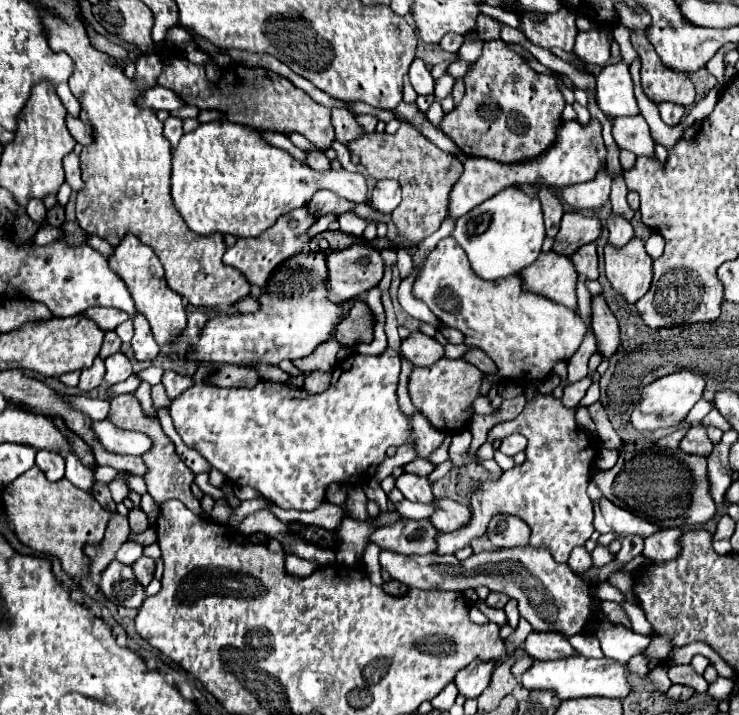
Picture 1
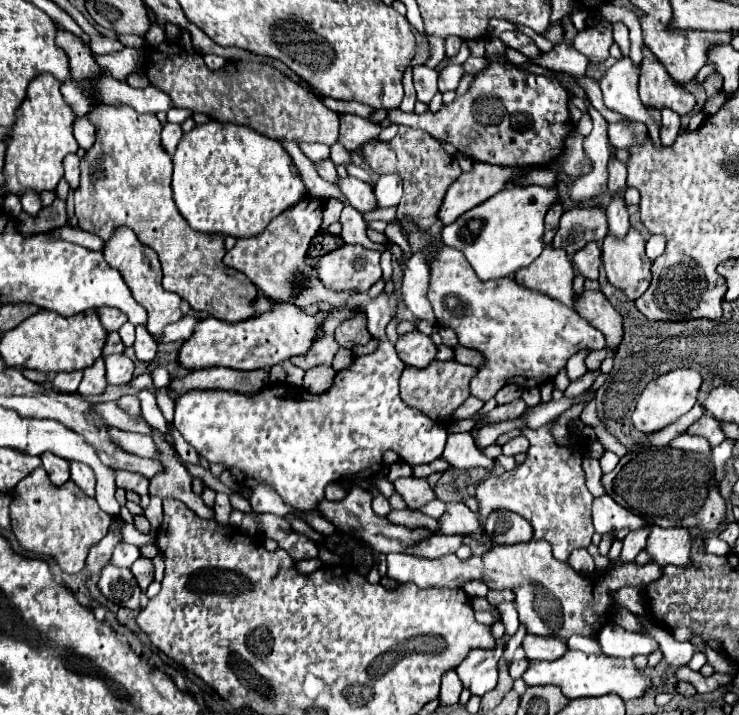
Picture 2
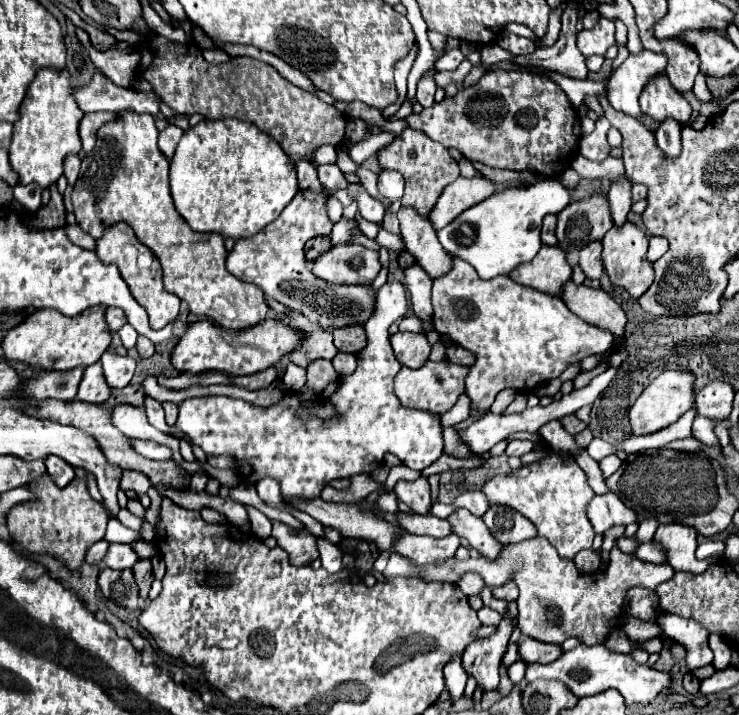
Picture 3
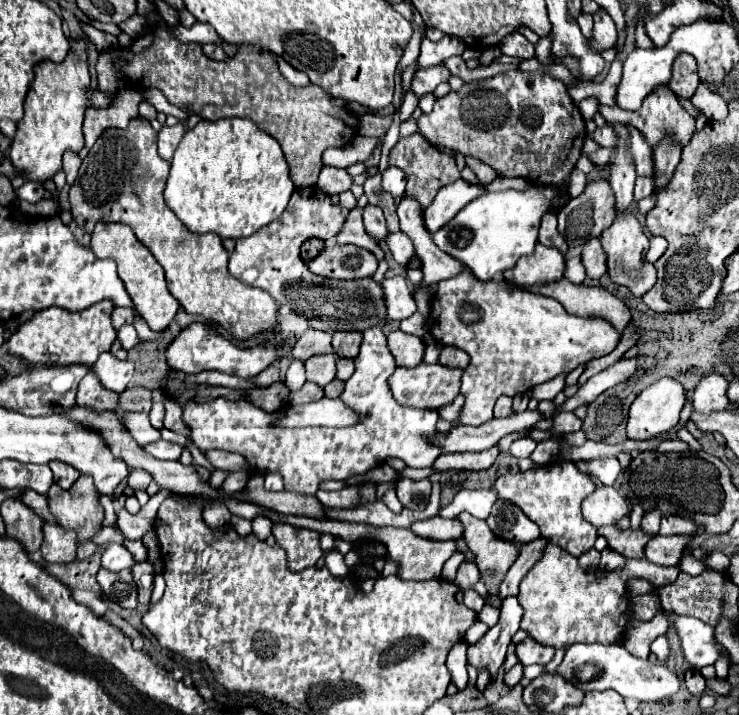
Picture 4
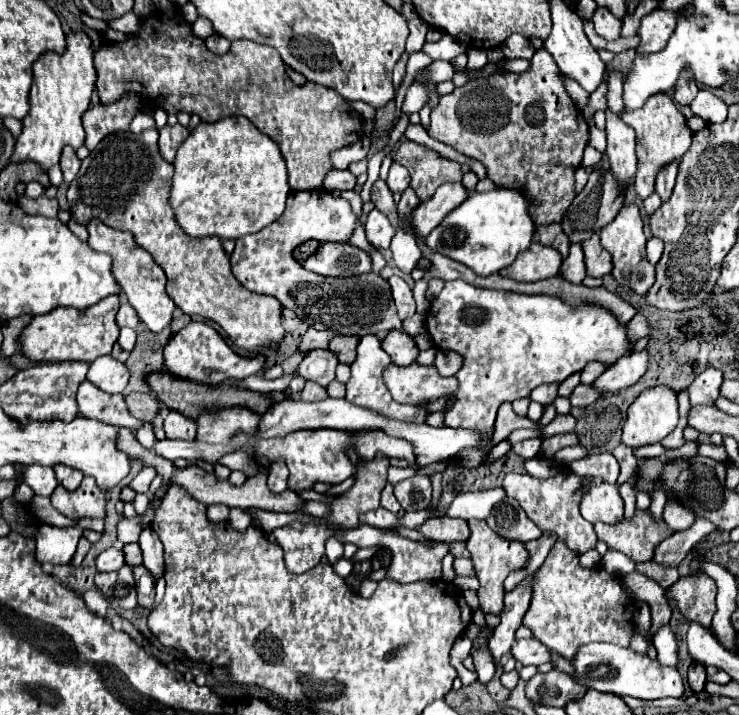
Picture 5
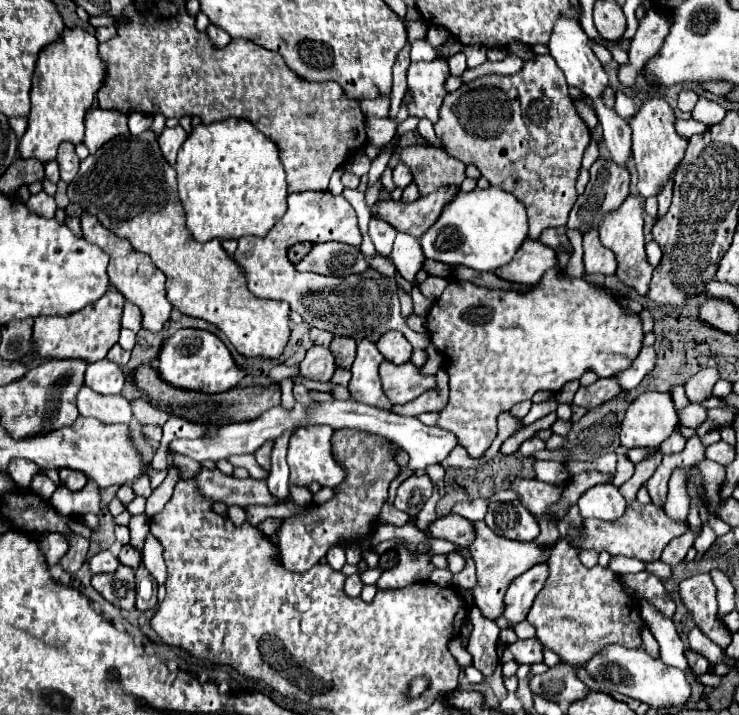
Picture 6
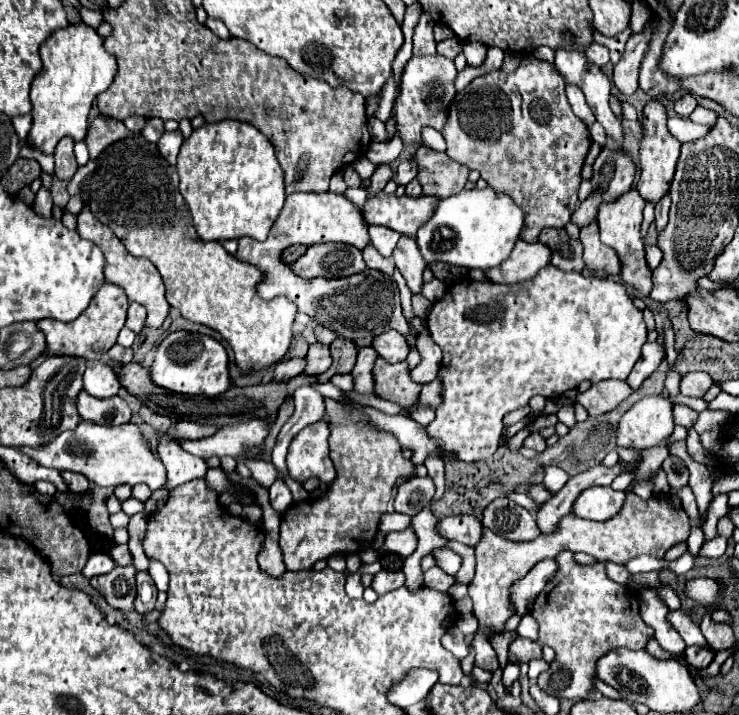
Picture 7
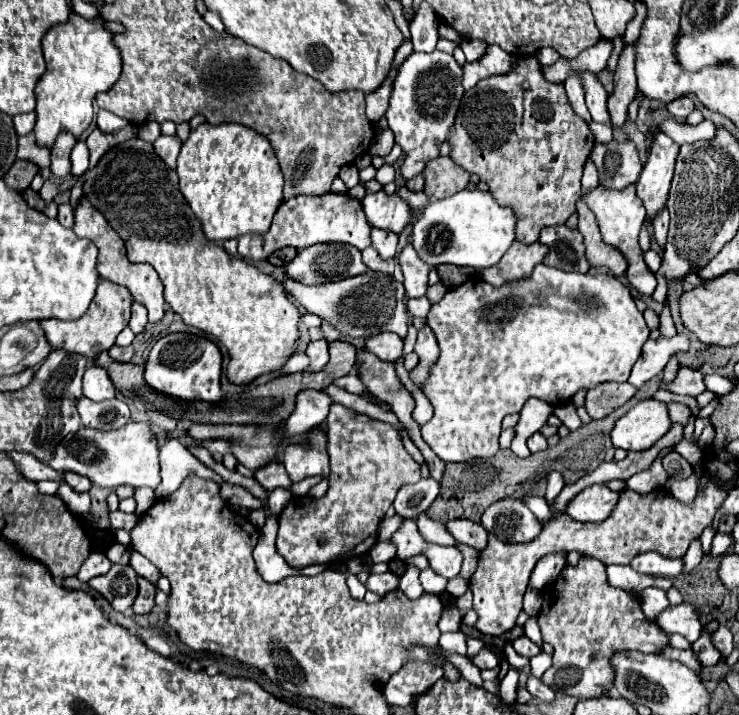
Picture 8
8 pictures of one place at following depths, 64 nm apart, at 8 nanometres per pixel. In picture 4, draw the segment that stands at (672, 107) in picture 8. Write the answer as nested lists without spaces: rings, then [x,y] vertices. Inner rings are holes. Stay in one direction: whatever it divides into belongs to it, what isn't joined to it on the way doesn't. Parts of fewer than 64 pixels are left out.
[[[678,56],[670,80],[670,90],[678,98],[692,98],[700,80],[696,74],[696,60],[692,56]]]

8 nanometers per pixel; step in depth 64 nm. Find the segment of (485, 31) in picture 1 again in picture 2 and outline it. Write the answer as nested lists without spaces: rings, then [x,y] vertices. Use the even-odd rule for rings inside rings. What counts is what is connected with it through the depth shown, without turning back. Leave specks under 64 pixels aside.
[[[490,20],[490,28],[488,28],[488,32],[490,32],[490,36],[498,36],[498,34],[502,34],[504,30],[518,30],[518,26],[516,24],[512,24],[512,22],[508,22],[508,20]]]

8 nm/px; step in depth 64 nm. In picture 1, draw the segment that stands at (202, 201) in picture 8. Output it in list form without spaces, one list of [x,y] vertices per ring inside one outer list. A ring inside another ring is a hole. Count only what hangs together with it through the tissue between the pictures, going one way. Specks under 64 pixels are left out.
[[[216,120],[208,124],[200,124],[196,130],[184,134],[180,144],[172,152],[172,200],[180,216],[186,220],[188,228],[200,236],[208,236],[214,232],[232,234],[232,236],[258,236],[266,228],[270,228],[282,214],[306,206],[314,192],[326,188],[336,192],[338,196],[362,204],[368,202],[368,188],[362,174],[352,174],[348,170],[330,170],[330,172],[314,172],[310,166],[294,160],[286,150],[268,144],[260,132],[232,124],[228,120]]]

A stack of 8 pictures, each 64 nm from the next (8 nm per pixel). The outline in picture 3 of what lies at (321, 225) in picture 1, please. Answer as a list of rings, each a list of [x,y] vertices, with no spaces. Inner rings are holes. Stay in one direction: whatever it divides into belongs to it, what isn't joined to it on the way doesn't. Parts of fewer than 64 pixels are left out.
[[[334,196],[328,197],[327,212],[330,220],[333,222],[338,222],[342,217],[343,206],[340,201]]]

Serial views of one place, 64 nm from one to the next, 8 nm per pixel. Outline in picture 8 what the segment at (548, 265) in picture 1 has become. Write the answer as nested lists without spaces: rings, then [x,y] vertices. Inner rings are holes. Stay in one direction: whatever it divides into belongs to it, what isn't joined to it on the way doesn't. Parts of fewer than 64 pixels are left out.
[[[516,240],[512,244],[512,248],[508,248],[508,252],[502,256],[500,264],[482,270],[480,276],[484,282],[488,282],[492,286],[502,286],[504,282],[530,276],[534,266],[540,264],[546,254],[548,254],[548,248],[540,242],[526,246]]]

